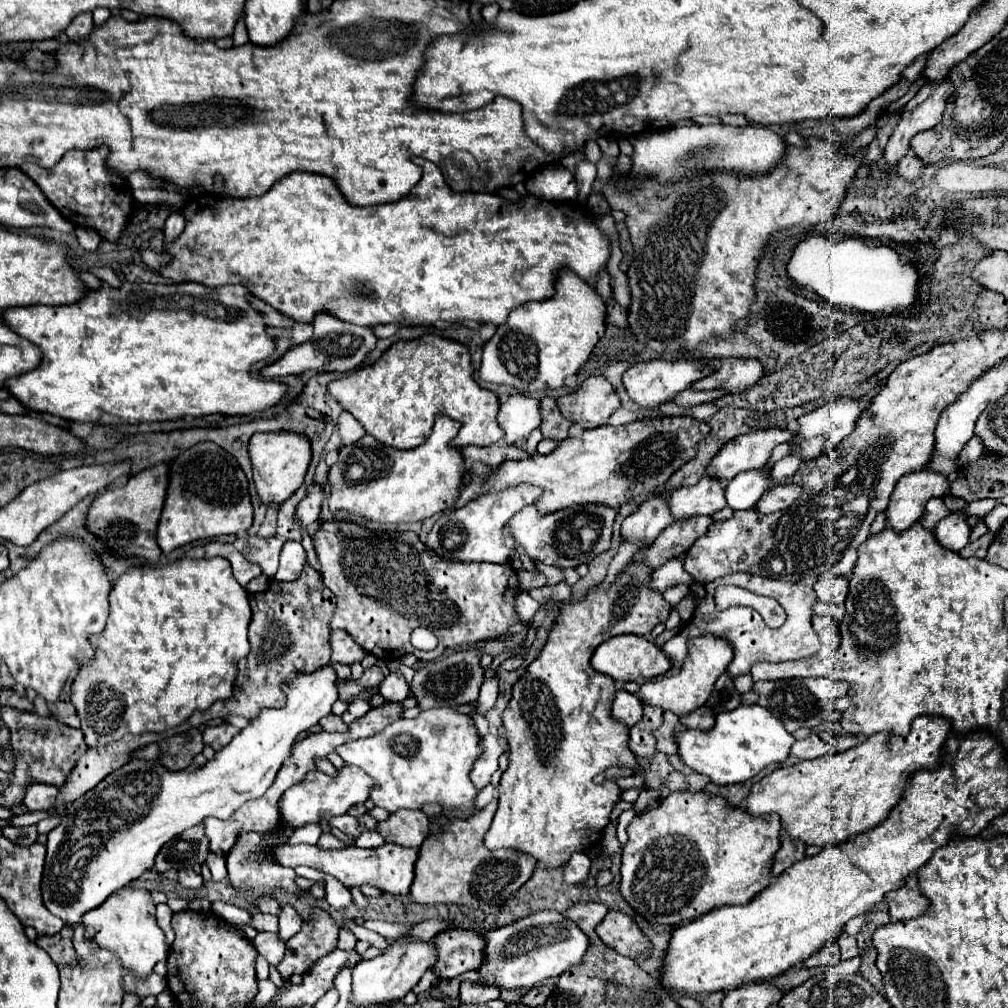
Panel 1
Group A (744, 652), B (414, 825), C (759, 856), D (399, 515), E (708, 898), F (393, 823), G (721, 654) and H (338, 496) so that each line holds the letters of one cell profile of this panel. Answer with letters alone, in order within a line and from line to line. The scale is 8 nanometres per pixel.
A
B F
C E
D H
G

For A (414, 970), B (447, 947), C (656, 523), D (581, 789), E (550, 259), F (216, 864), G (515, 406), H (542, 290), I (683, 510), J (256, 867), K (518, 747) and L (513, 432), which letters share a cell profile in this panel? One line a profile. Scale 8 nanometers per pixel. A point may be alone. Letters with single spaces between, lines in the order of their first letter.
A
B
C
D K
E H
F
G L
I
J

